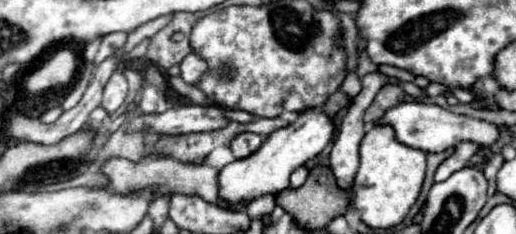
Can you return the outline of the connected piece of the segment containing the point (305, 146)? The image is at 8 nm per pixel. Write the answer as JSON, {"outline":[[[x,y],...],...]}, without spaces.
{"outline":[[[320,109],[302,111],[294,125],[288,125],[286,129],[276,129],[256,153],[246,159],[232,161],[230,165],[220,169],[218,197],[224,199],[230,207],[234,207],[238,203],[250,203],[260,195],[278,195],[290,185],[290,175],[306,161],[314,159],[330,143],[332,133],[332,119],[328,119],[328,115],[324,115]]]}

